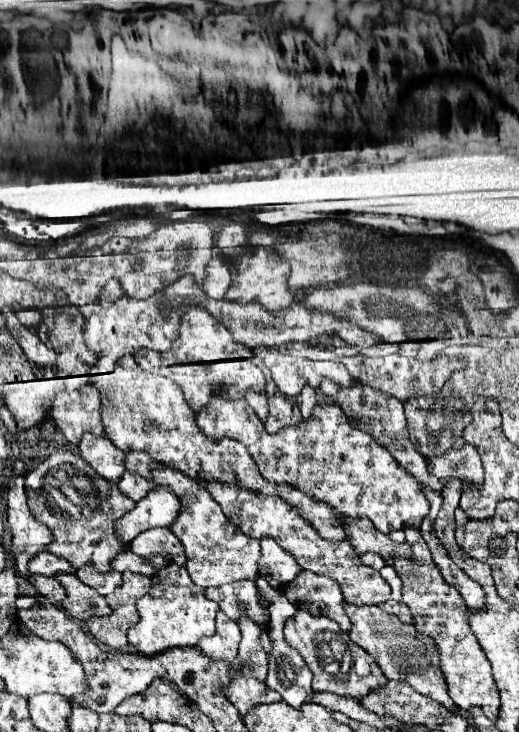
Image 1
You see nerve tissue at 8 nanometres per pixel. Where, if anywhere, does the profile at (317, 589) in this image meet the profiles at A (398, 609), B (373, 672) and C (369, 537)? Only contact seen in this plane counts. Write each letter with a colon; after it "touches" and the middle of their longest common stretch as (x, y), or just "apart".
A: apart
B: touches (325, 617)
C: apart

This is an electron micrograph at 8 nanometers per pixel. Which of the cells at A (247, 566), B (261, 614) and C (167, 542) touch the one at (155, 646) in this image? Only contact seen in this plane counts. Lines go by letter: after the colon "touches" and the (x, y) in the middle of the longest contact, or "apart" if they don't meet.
A: touches (192, 579)
B: touches (212, 599)
C: touches (178, 564)

